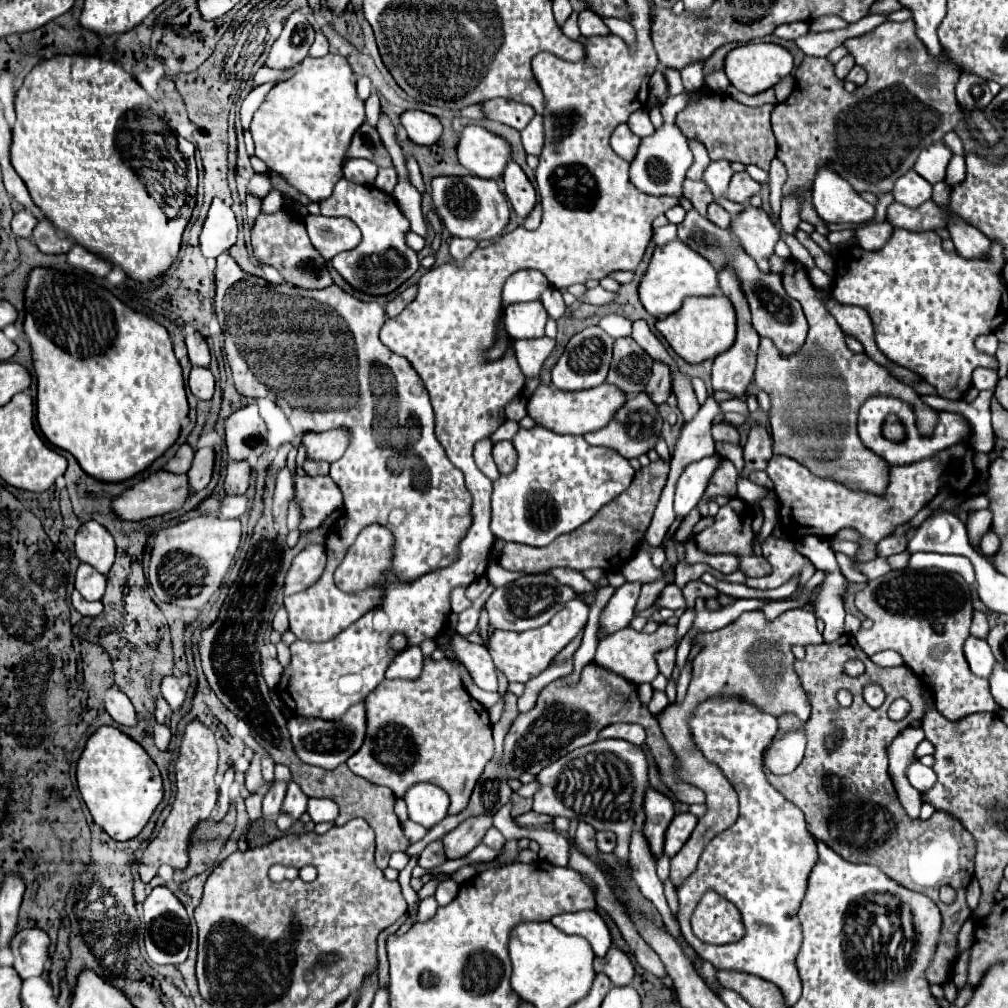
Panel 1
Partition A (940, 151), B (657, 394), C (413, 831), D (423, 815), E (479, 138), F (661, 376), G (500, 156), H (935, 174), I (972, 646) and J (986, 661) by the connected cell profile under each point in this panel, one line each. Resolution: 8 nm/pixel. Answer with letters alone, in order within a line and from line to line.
A H
B F
C
D
E G
I J

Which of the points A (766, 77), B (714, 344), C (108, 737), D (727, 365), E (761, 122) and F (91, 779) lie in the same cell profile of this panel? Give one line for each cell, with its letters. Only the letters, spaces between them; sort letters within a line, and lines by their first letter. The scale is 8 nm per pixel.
A
B
C F
D
E

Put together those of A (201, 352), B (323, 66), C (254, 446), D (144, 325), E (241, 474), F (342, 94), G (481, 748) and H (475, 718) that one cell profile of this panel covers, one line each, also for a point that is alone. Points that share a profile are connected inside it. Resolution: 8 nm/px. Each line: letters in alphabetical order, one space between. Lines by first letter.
A
B F
C
D
E
G H

